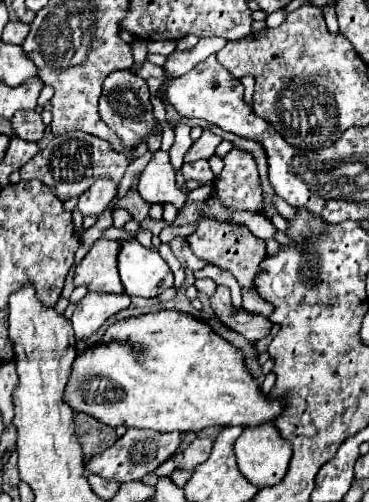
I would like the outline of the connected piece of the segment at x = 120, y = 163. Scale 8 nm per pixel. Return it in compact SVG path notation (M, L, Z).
M77 131L77 133L53 137L51 143L37 153L37 157L33 157L21 167L19 173L21 173L21 179L43 181L61 201L67 201L71 197L85 193L93 185L93 181L97 181L99 177L109 177L115 183L119 183L127 165L129 165L127 157L111 151L107 141Z

